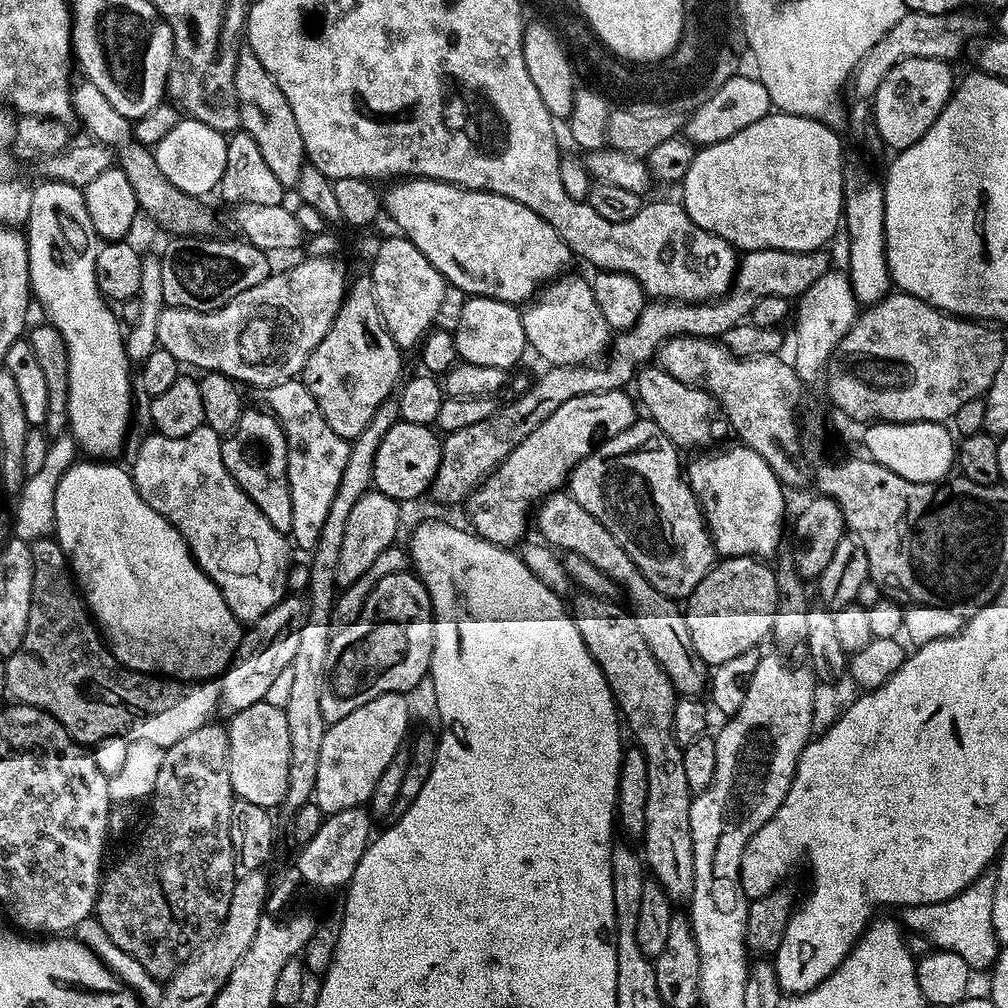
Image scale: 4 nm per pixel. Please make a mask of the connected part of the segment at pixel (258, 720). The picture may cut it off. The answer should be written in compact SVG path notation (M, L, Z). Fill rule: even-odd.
M263 699L254 706L246 706L246 710L231 713L227 721L228 729L228 769L230 770L230 786L233 797L237 800L254 802L254 806L262 806L276 810L283 805L290 778L290 729L286 727L286 714L283 708L268 705Z

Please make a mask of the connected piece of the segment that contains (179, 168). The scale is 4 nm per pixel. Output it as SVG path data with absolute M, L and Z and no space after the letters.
M182 118L175 124L174 128L170 130L170 133L166 134L166 136L160 139L154 146L153 156L158 162L158 168L162 171L162 174L166 175L167 180L170 181L172 185L189 196L202 198L204 197L203 195L210 190L215 191L219 187L222 173L226 168L227 149L227 137L223 133L197 120Z

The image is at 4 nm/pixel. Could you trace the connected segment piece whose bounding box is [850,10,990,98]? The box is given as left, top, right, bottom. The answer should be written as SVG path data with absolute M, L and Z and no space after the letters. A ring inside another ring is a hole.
M961 10L946 14L905 11L904 16L898 18L898 22L894 22L894 26L886 30L886 34L882 34L882 38L878 38L878 42L874 42L870 50L866 50L866 54L862 54L858 66L850 77L850 92L852 88L856 98L875 97L882 78L886 78L886 74L890 74L890 70L894 70L894 66L906 58L934 58L956 62L956 59L963 54L964 47L971 40L979 41L985 35L983 32L990 28L989 21L987 24L979 15L981 13L976 10Z

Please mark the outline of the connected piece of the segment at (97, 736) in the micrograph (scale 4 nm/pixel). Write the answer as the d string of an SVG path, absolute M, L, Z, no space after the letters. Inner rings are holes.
M45 538L31 541L30 547L34 562L30 618L26 622L22 646L18 646L16 653L3 661L6 666L6 692L12 695L13 701L49 712L77 742L85 746L95 746L120 736L129 742L141 740L150 742L150 746L166 749L174 746L174 742L182 742L186 734L194 734L194 730L213 717L212 711L217 711L220 702L220 686L215 679L178 680L125 668L102 639L70 575L70 561L60 543L55 538Z

